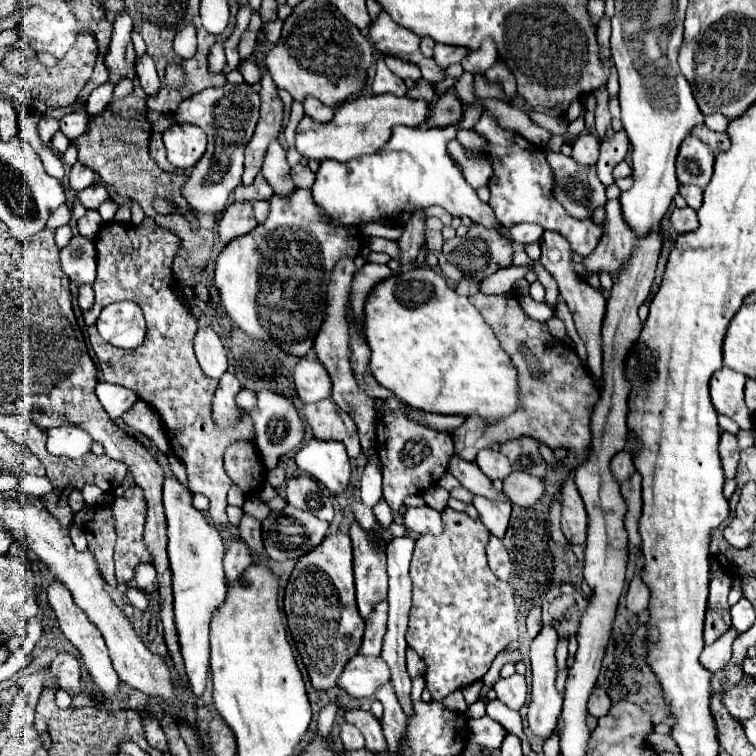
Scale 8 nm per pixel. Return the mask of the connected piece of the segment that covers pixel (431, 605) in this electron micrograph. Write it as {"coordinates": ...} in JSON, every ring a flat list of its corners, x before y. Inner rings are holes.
{"coordinates":[[450,507,442,511,442,521,446,525,444,533,440,533,438,537,420,535,416,539,410,567,414,597,410,609,410,623,406,631,408,647,412,647,426,661,426,689,432,693,436,701,444,699,454,689,464,689,480,681,490,669,494,657,512,641,518,641,518,621,512,589,506,583,498,581,498,591,490,591,490,585,496,583,496,577,486,563,486,541,490,539,490,531,482,525,482,521,472,519,466,513,458,513]]}

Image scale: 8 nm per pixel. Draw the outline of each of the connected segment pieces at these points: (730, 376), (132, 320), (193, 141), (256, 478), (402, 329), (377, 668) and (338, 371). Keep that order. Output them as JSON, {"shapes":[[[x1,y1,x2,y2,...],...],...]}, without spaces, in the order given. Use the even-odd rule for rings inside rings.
{"shapes":[[[722,367,712,375,710,397,720,415,734,419,740,429,752,429,752,415,744,405,744,383,746,377,728,367]],[[120,301,104,307,96,327,102,339,120,349,136,349,144,343,146,335,144,313,134,301]],[[172,125,164,131,164,145,168,153,168,161,174,163,176,169,188,171,206,151,206,133,202,133,196,125]],[[236,441,224,453,224,469,234,485,248,497,256,495,266,483,264,463,252,441]],[[414,267,376,285,366,301,364,333,372,349,372,375,414,409,440,415,476,415,486,423,496,423,518,409,518,371,510,365,510,357,506,357,494,331,468,297,458,295,446,285,446,279,432,269]],[[356,655,346,663,338,679,338,687,352,697,372,697,388,679,390,669,382,657]],[[358,255,356,259,342,259,338,261,338,265,334,267,332,273,332,281,330,281,330,289,328,289,328,301,326,301,326,321,322,323,320,333,314,339,314,351,320,359,320,363,326,367,330,379,332,379,332,399,336,401,336,405,346,411,356,427,358,427,358,435,360,435,360,445,362,449,372,449,374,447,374,425,376,425,376,411,374,411,374,401,370,397,366,397,354,379,352,373,352,353,348,347,348,339,350,339,350,321,348,321,348,309,350,309,350,285,352,285,352,275,364,265,366,261]]]}

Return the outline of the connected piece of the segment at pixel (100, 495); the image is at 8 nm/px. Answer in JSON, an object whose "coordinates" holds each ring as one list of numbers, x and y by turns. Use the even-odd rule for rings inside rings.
{"coordinates":[[84,485,82,495,84,495,84,501,86,501,88,505,98,505,98,503,102,503,102,499,106,497,106,491,102,491,102,489,96,487,96,485]]}

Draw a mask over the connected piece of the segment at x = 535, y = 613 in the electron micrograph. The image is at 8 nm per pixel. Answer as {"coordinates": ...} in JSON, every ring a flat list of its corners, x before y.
{"coordinates":[[533,607,526,618,526,630,530,638,534,639,542,628,541,607]]}

